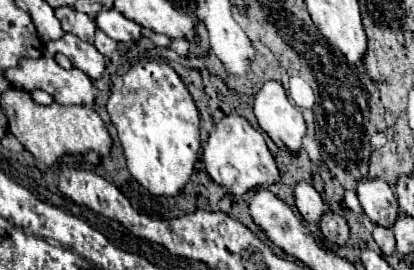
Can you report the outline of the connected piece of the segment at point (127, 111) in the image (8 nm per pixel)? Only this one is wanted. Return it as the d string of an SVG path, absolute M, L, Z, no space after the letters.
M140 59L124 73L124 91L110 93L106 109L118 129L130 175L152 195L178 195L200 151L200 117L182 77L168 63Z

